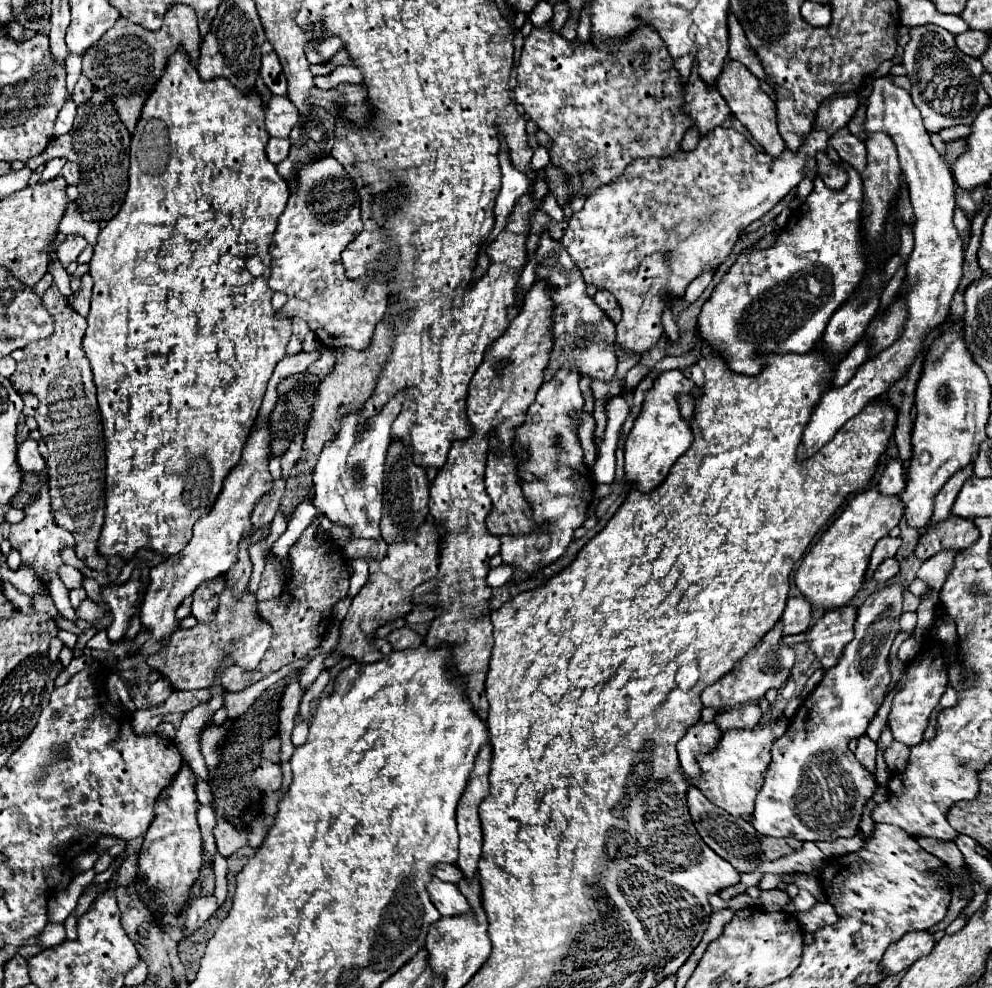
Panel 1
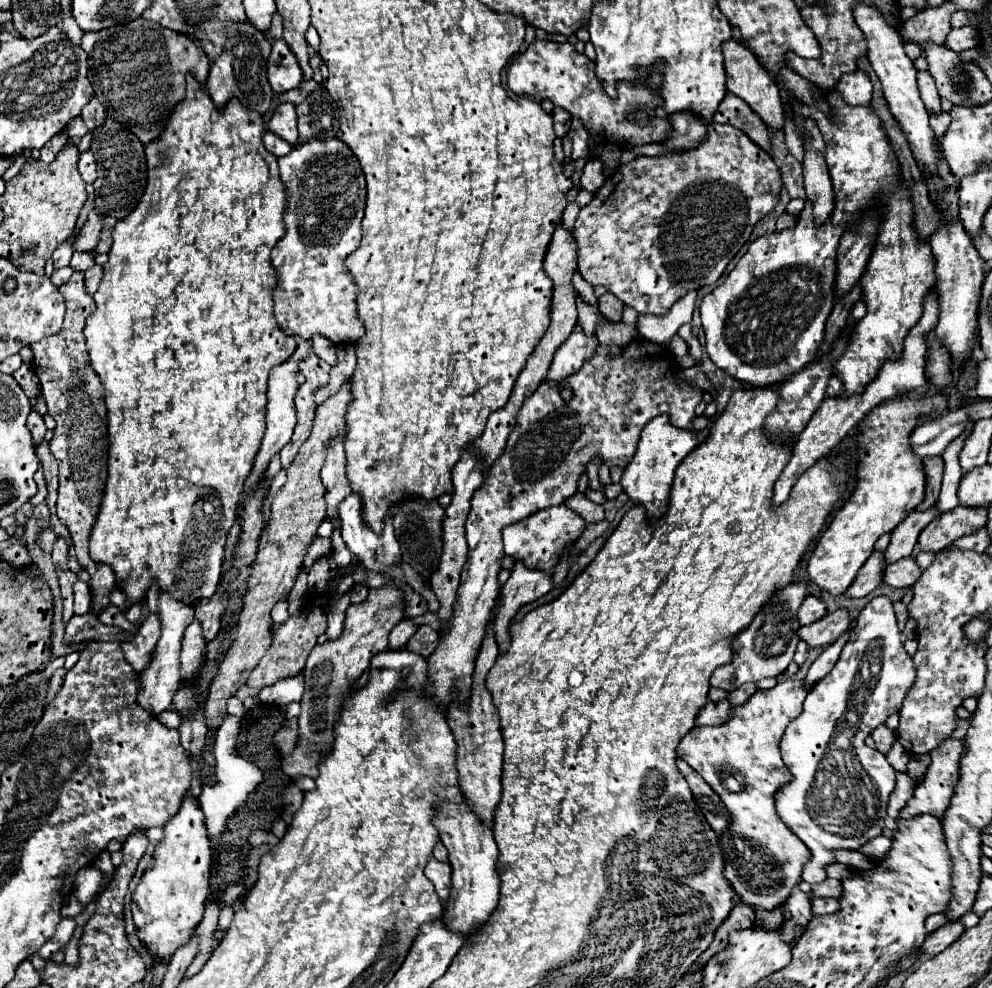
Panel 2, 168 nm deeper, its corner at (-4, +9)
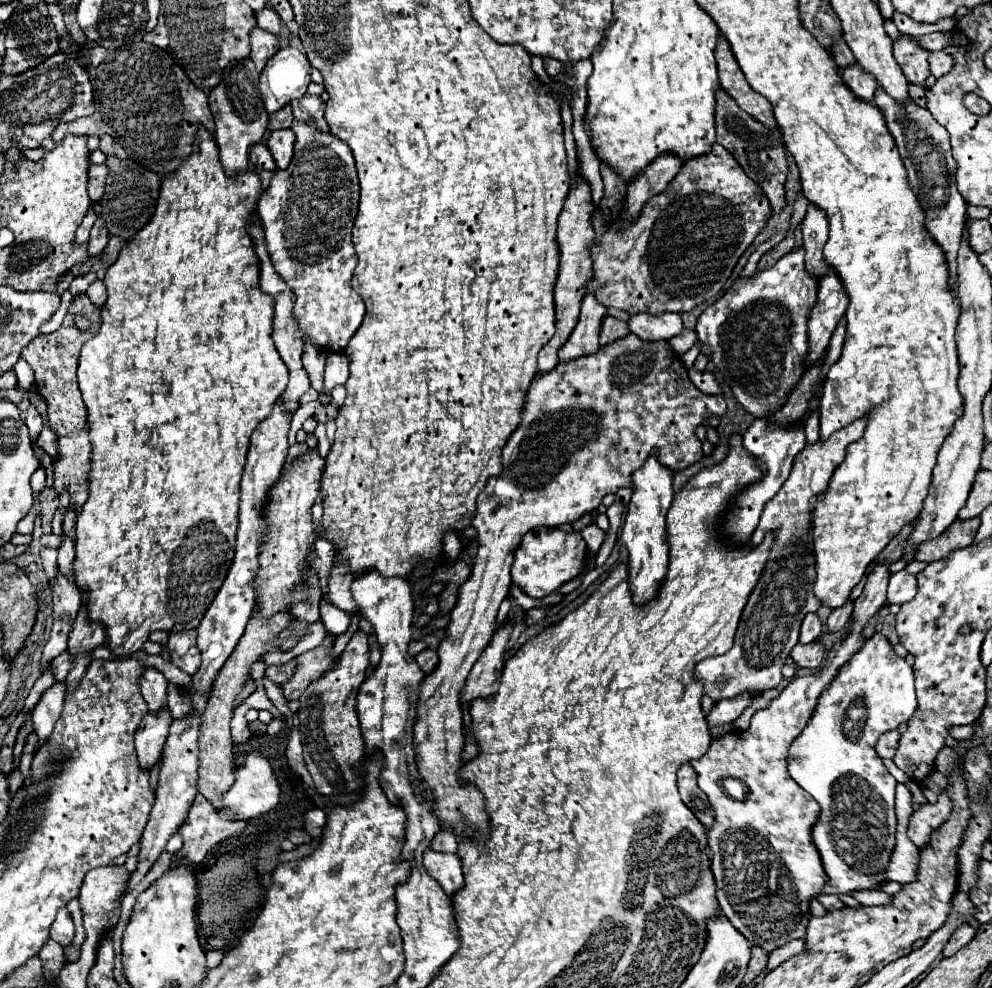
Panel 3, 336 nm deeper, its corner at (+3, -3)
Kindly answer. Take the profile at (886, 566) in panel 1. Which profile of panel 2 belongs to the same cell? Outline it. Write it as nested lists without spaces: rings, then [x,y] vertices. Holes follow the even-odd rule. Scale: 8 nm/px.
[[[905,557],[897,563],[893,563],[891,567],[887,567],[883,579],[887,585],[903,589],[903,587],[913,587],[915,581],[919,581],[921,577],[921,569],[917,565],[917,561],[913,557]]]

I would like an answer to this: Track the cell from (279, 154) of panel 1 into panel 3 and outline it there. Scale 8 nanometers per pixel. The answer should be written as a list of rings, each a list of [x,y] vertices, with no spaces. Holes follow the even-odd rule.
[[[256,143],[250,149],[250,165],[256,169],[266,169],[266,171],[276,171],[276,163],[272,153],[268,151],[268,147],[264,143]]]

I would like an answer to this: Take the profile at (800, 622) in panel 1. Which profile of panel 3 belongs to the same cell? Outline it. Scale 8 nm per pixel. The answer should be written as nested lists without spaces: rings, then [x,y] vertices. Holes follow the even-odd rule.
[[[808,613],[800,627],[800,643],[812,643],[822,633],[822,623],[816,613]]]

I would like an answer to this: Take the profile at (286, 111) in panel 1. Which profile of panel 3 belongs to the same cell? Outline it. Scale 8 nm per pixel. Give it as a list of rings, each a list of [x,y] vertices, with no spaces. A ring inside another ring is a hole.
[[[276,129],[276,131],[270,133],[266,145],[268,145],[268,149],[272,151],[278,169],[284,169],[284,167],[288,167],[288,163],[290,163],[290,159],[292,159],[294,131],[292,131],[292,129]]]

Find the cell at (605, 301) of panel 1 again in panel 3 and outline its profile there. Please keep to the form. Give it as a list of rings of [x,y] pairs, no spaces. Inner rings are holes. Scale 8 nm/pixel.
[[[604,317],[602,325],[600,325],[600,343],[608,345],[618,341],[620,337],[626,337],[630,333],[628,323],[626,321],[618,321],[614,317]]]

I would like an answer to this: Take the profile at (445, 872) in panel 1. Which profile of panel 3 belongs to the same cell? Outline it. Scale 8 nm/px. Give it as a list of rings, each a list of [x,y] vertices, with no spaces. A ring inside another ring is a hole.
[[[438,831],[430,843],[430,849],[440,851],[440,853],[456,853],[458,851],[458,843],[454,839],[452,833],[446,831]]]

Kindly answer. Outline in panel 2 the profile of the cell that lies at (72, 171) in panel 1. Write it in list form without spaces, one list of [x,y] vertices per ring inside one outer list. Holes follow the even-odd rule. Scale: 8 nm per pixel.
[[[93,151],[81,153],[81,159],[79,159],[79,173],[81,173],[81,177],[83,177],[85,183],[93,183],[93,181],[97,179],[97,163],[95,163]]]

